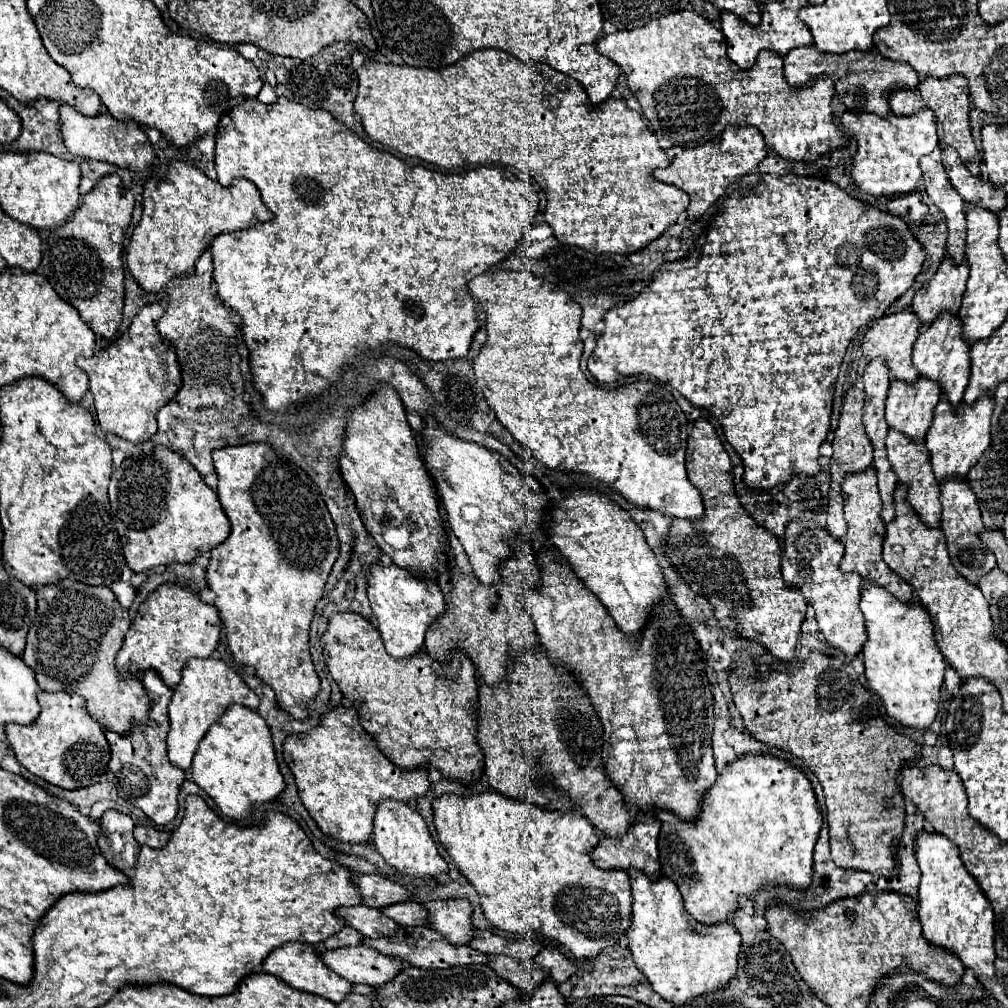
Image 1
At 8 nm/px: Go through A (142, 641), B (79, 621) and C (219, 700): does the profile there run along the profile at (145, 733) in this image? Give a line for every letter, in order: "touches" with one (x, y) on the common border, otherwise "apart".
A: touches (160, 677)
B: touches (136, 724)
C: touches (167, 735)

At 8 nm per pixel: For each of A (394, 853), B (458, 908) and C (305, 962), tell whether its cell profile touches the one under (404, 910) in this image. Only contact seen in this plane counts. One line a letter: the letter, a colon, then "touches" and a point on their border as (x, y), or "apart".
A: apart
B: touches (427, 912)
C: apart

